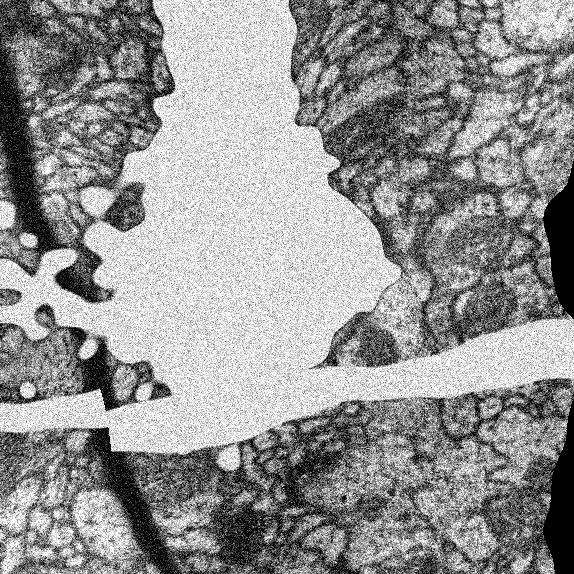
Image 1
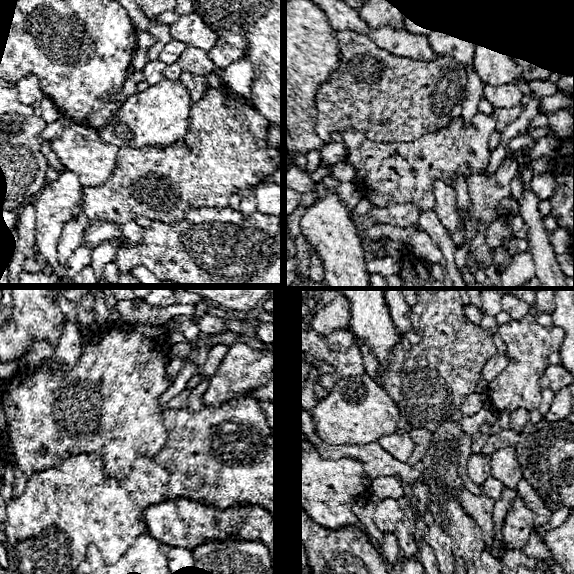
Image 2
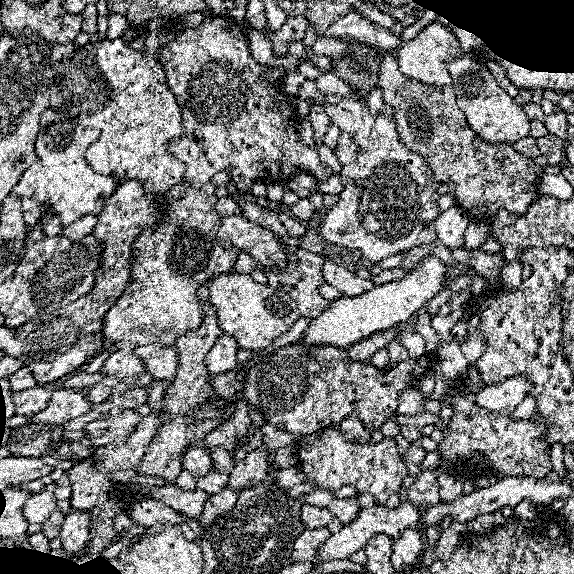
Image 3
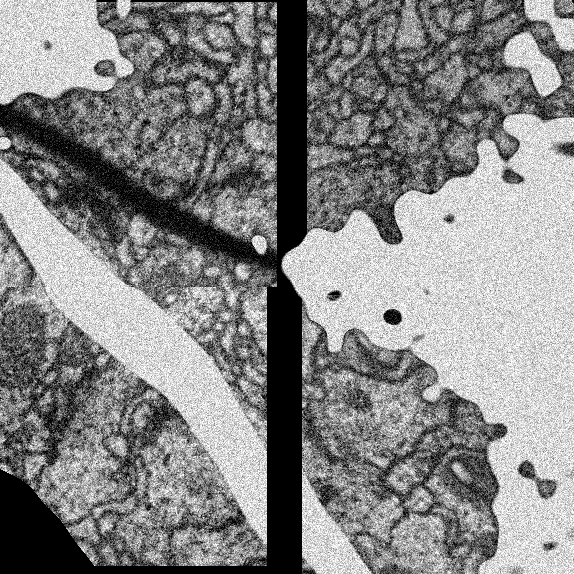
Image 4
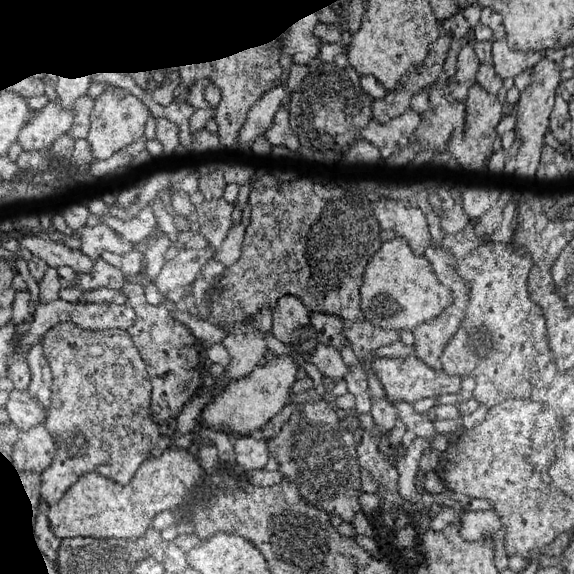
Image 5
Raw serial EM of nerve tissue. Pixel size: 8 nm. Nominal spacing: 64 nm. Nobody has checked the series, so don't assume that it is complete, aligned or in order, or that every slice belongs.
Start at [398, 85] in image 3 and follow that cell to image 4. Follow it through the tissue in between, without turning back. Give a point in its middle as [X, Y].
[17, 347]

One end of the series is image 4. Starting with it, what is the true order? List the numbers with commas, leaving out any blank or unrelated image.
4, 5, 1, 2, 3

